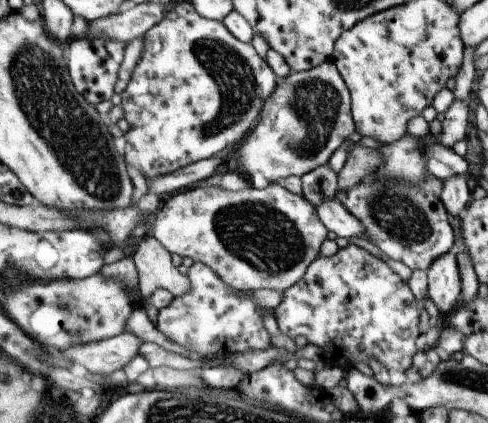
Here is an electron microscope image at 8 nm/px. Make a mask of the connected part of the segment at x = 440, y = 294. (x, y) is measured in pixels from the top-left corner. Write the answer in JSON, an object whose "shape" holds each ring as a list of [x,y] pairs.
{"shape":[[[453,251],[436,258],[428,268],[427,295],[443,318],[462,304],[460,269]]]}

